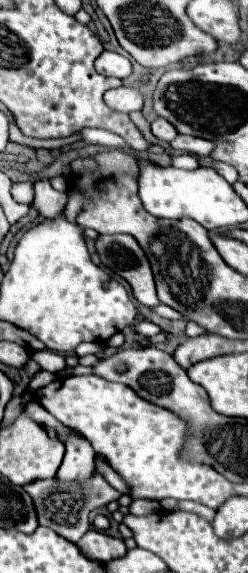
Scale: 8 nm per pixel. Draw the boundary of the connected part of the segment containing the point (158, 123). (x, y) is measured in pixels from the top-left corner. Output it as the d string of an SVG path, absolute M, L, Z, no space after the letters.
M157 118L153 124L151 124L151 132L153 136L157 136L159 140L165 140L165 142L171 142L179 136L179 132L173 128L173 124L165 118Z

